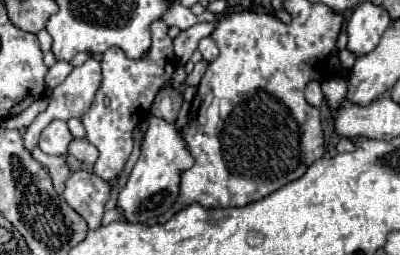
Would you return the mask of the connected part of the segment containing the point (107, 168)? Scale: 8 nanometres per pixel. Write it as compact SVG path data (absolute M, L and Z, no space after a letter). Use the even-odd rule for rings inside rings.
M156 21L152 25L152 49L146 59L132 61L120 49L108 49L102 59L102 85L96 93L96 99L90 111L82 117L82 125L86 127L86 139L96 145L100 157L94 163L94 173L102 179L114 179L132 153L132 131L144 115L148 115L150 105L156 93L168 85L172 73L176 69L176 55L172 47L172 39L168 37L168 25L164 21Z

